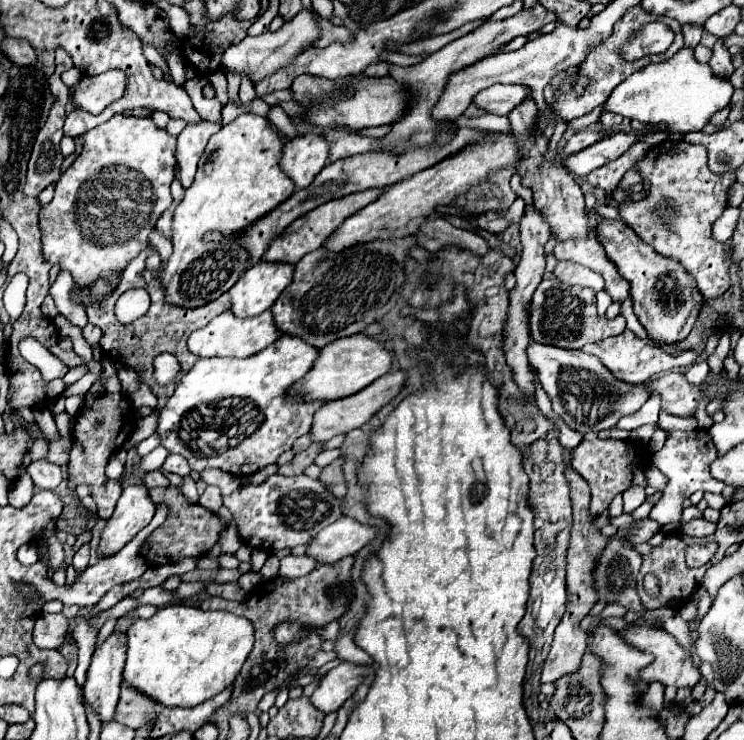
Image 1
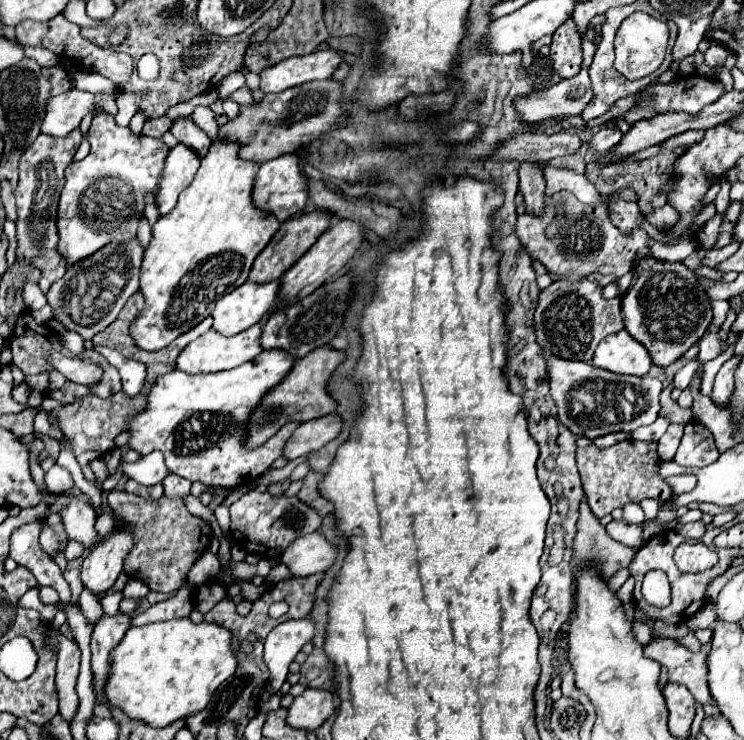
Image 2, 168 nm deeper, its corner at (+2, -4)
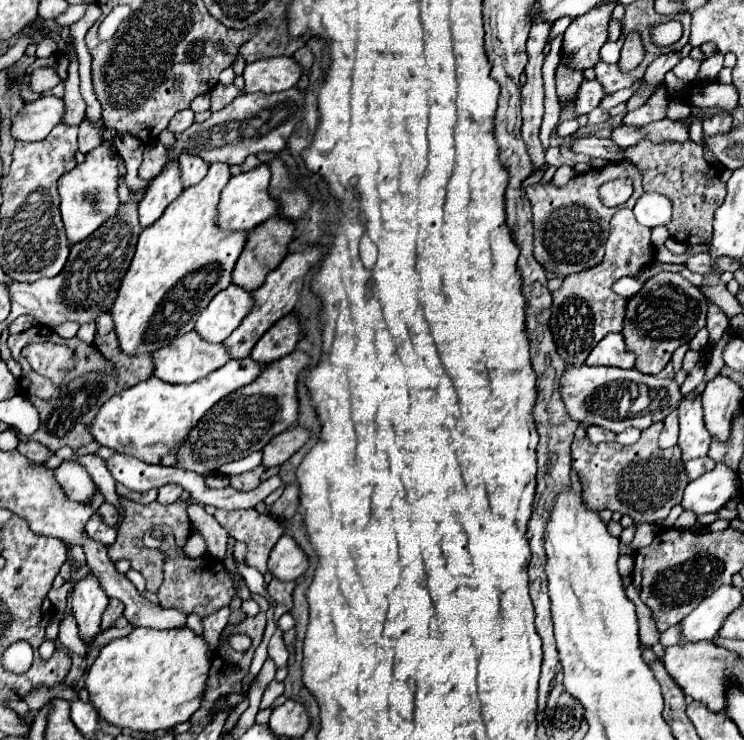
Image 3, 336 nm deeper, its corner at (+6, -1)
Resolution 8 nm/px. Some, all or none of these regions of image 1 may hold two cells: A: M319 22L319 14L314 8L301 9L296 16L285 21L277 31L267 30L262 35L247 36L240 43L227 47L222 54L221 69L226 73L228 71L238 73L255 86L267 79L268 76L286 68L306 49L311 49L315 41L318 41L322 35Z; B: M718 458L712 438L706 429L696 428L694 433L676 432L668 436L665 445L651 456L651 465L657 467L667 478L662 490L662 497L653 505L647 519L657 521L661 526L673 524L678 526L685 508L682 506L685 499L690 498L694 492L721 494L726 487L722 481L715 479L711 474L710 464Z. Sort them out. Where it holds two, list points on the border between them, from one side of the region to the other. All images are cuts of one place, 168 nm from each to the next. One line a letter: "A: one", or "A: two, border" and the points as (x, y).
A: one
B: one

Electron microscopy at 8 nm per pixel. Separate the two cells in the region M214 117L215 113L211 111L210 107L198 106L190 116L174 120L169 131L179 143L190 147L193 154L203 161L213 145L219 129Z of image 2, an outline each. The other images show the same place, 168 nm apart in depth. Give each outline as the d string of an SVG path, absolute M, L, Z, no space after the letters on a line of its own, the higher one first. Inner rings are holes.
M198 106L190 114L190 120L199 129L202 129L204 133L207 133L213 140L216 139L219 129L218 123L216 123L215 113L211 111L210 107Z
M190 116L178 118L171 124L169 131L176 137L177 141L183 143L186 147L190 147L193 154L196 154L197 158L203 161L208 150L213 145L213 139L194 125L192 120L190 120Z

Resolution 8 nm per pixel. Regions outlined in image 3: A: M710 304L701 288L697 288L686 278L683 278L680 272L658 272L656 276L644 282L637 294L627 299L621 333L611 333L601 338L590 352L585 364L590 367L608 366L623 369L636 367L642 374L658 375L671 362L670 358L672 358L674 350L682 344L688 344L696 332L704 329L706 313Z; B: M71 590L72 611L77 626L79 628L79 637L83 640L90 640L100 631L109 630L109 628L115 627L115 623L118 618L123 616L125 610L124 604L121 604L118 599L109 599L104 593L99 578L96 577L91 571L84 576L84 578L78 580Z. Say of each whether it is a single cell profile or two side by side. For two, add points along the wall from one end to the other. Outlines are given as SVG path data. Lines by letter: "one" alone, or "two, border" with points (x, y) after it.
A: two, border (621, 333), (625, 346), (635, 356), (635, 366)
B: two, border (109, 599), (101, 613), (99, 624), (101, 630)

